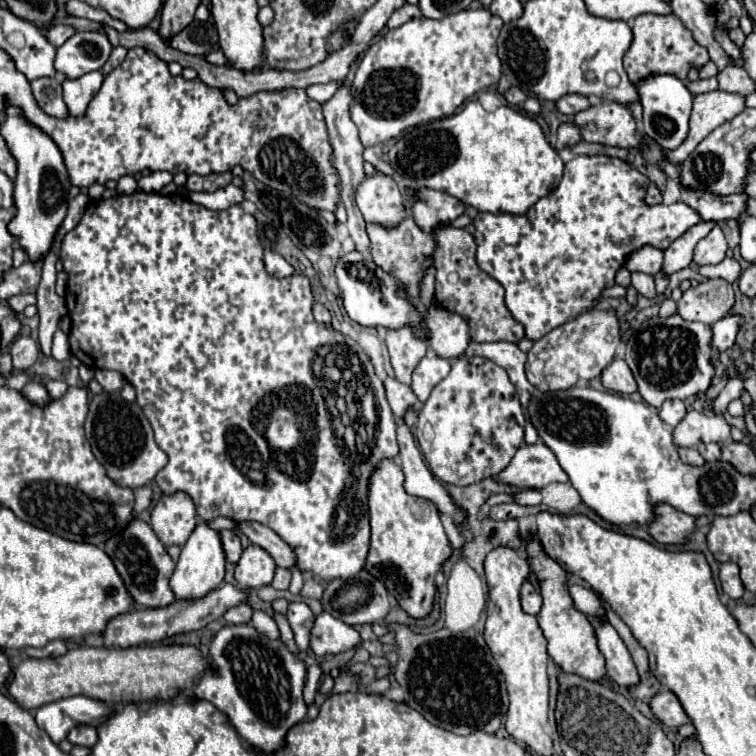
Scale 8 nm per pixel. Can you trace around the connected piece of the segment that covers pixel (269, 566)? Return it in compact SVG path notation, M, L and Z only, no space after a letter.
M250 545L244 549L238 565L236 565L236 581L244 589L260 589L270 585L276 573L274 559L258 545Z

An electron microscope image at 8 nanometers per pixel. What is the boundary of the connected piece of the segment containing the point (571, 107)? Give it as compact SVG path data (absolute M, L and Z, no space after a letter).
M564 95L556 101L556 109L564 115L570 115L570 117L580 111L586 111L588 107L590 107L590 101L584 95Z

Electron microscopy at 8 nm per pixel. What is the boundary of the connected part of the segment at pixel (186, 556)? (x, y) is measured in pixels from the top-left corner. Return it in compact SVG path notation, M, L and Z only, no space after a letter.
M200 521L182 547L180 559L176 563L176 571L170 579L170 587L176 593L176 597L182 597L182 599L204 597L208 591L216 589L222 583L224 565L226 565L226 557L224 557L224 547L220 541L220 531L212 529L208 521Z

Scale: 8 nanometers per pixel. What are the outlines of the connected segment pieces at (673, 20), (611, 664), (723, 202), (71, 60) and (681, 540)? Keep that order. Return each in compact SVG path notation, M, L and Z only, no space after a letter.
M654 13L638 15L634 19L632 33L634 33L632 45L624 55L624 69L632 83L636 83L638 79L642 79L644 75L652 73L652 71L672 73L684 81L692 67L700 69L702 65L706 65L710 61L708 49L702 47L692 37L692 31L674 13L670 13L670 15L654 15Z
M592 617L592 627L596 631L598 649L606 657L608 677L612 681L616 681L620 687L636 685L638 683L636 667L632 663L632 657L630 657L630 653L628 653L628 649L624 645L624 641L616 633L616 629L606 619L596 621L596 617Z
M682 189L684 203L696 209L704 221L714 221L716 225L724 225L728 221L740 221L746 215L748 195L728 195L728 197L714 197L712 193Z
M80 31L56 49L56 71L66 79L82 77L88 71L100 71L112 51L104 33Z
M670 505L656 507L656 519L650 523L650 535L662 545L684 545L696 527L692 515L680 513Z

